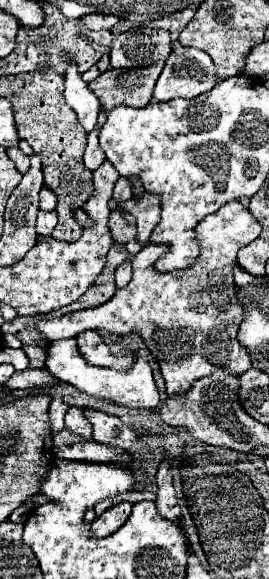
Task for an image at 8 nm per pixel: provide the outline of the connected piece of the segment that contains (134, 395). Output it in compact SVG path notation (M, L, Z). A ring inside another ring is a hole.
M69 338L69 340L59 340L59 342L49 342L45 366L55 378L79 388L81 392L85 392L89 396L111 400L111 402L127 406L127 408L155 408L159 404L159 392L157 392L157 386L153 380L153 372L151 372L149 360L145 360L145 358L139 358L137 364L129 372L91 366L77 352L75 338Z

